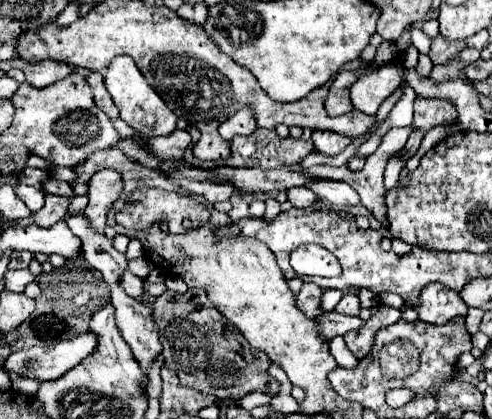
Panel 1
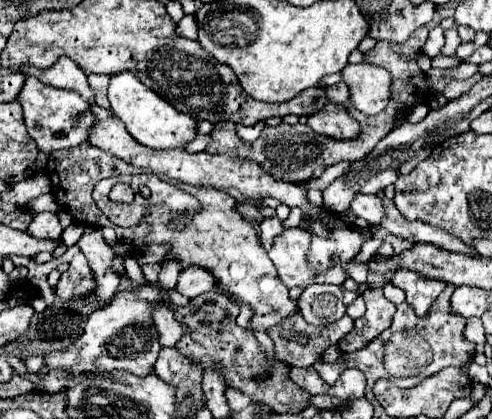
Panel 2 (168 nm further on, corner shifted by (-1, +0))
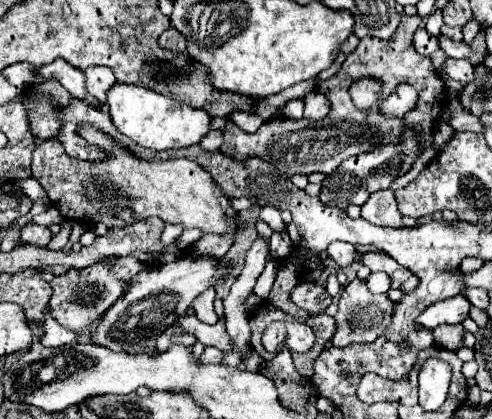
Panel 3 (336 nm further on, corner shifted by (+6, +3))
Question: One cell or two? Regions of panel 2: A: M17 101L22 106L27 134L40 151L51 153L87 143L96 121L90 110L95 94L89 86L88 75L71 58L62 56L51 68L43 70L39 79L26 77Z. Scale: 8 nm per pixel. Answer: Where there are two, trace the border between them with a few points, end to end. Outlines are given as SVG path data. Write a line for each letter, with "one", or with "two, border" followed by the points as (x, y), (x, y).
A: two, border (37, 79), (53, 87), (72, 89), (90, 104)

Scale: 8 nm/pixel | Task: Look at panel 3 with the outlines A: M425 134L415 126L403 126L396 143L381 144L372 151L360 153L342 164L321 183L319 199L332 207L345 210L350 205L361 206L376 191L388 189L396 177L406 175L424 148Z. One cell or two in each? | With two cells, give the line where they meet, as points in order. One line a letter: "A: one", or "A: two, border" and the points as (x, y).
A: one

